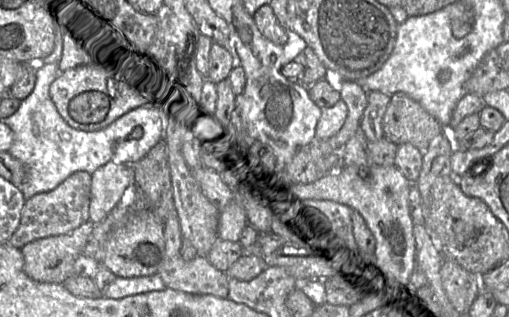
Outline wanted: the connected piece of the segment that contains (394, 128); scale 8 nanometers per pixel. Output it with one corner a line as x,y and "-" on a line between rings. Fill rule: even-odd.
405,93
391,96
383,117
384,138
396,145
411,144
425,151
444,128
417,101

